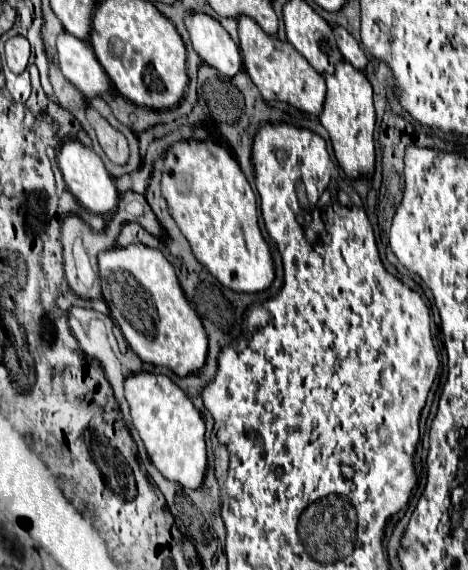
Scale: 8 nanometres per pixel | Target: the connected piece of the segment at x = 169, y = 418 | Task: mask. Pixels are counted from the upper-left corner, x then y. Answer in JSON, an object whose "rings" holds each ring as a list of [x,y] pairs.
{"rings":[[[141,371],[127,377],[125,397],[131,409],[133,425],[147,449],[151,463],[159,469],[159,473],[187,489],[201,487],[207,473],[205,421],[185,391],[165,375]]]}

